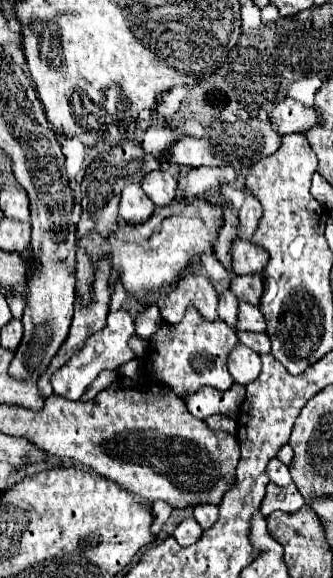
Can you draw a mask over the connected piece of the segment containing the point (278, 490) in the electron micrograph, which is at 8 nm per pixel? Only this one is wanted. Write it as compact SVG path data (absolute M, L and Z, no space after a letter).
M269 482L265 500L263 500L263 504L261 504L261 514L263 514L265 520L267 520L267 518L271 516L271 512L275 512L275 510L283 510L283 512L287 512L287 514L293 514L293 512L297 512L297 510L303 506L303 502L305 502L303 496L299 494L299 490L297 490L293 484L281 488L281 486L275 486L273 482Z

